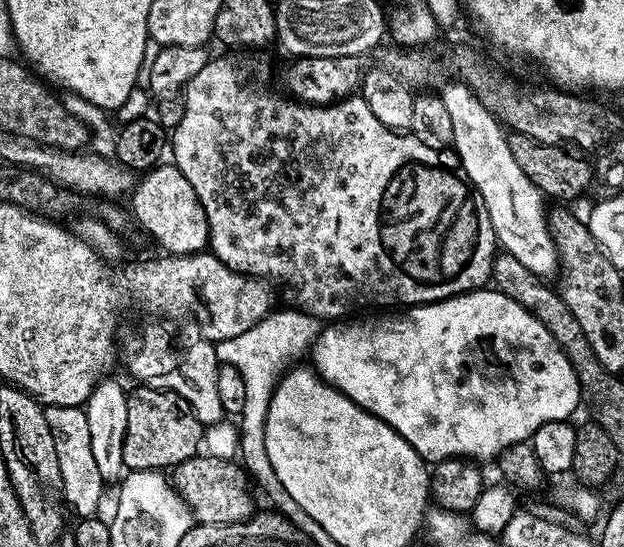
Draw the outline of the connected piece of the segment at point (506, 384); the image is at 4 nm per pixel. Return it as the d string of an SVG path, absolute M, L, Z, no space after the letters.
M481 288L478 290L471 290L465 294L456 294L453 298L444 298L440 302L426 302L422 306L410 306L407 307L403 312L395 318L395 313L388 312L385 318L364 318L361 322L352 322L347 326L347 321L336 320L331 324L325 325L319 336L316 338L316 343L311 348L310 359L312 358L311 365L314 367L317 374L328 382L335 390L341 390L345 396L350 400L354 400L354 404L358 404L363 408L363 410L370 410L373 414L378 415L382 421L386 424L390 424L390 428L394 428L399 432L399 434L408 443L415 448L419 453L421 458L427 460L429 463L435 464L442 461L443 458L466 458L472 460L481 460L480 458L492 458L495 459L504 449L506 449L510 444L518 444L519 442L526 442L531 439L532 433L534 433L538 428L542 428L542 424L547 422L563 422L565 420L571 419L572 413L576 410L576 405L580 406L582 399L580 394L580 384L579 380L576 379L576 374L574 368L571 366L570 360L567 358L566 352L555 342L554 335L551 335L547 331L546 327L535 318L534 315L529 312L522 303L515 303L509 296L506 296L502 291L495 288Z

